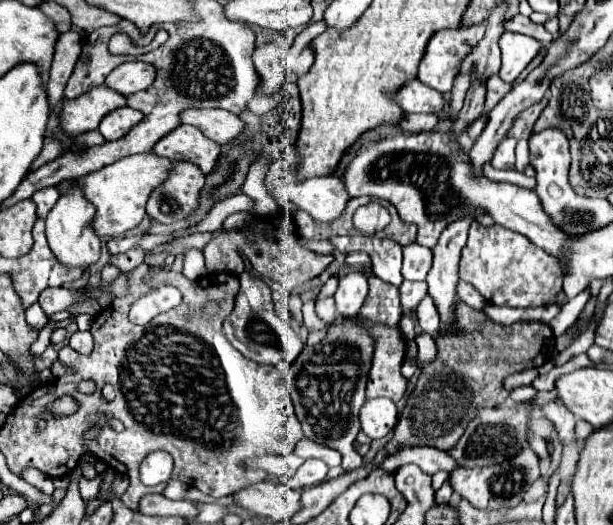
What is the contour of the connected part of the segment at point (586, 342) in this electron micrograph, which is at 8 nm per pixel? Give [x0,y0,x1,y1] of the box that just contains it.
[559,316,596,364]

